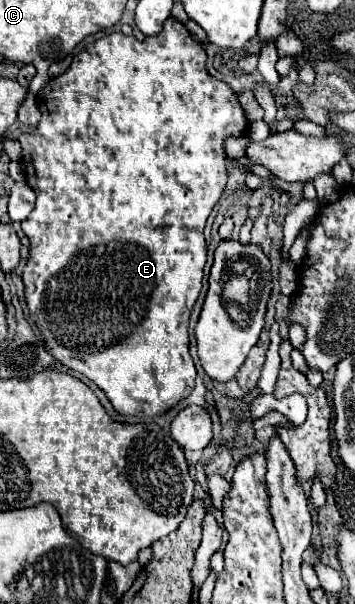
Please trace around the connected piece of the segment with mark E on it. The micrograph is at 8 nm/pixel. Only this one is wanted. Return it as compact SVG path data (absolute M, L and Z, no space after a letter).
M174 18L166 20L164 30L158 36L146 38L144 42L138 42L134 36L124 36L120 32L92 42L72 60L64 74L48 80L48 84L36 94L36 102L42 112L42 120L36 132L18 136L18 142L22 144L20 164L28 186L36 192L36 208L22 222L22 230L30 240L30 254L22 272L24 298L30 310L30 320L42 332L46 350L50 346L50 354L60 364L92 380L106 394L118 414L140 418L166 414L194 390L196 368L188 352L188 318L200 294L206 264L206 242L202 230L208 214L220 200L220 194L226 186L224 140L228 136L244 134L248 126L244 110L236 92L206 72L206 52L202 50L202 44L192 40L186 26Z

